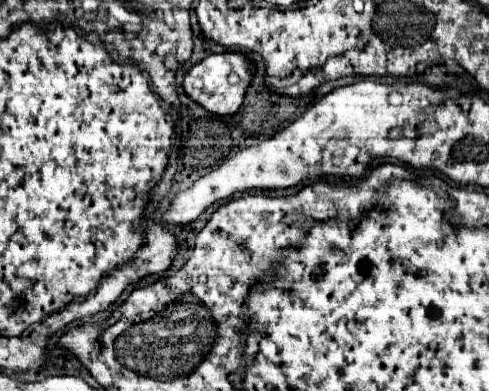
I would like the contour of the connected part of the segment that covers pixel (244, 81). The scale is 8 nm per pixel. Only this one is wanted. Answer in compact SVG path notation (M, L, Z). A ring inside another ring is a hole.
M235 52L211 54L187 70L183 78L183 90L193 102L197 102L199 106L203 106L213 114L219 114L219 116L235 114L251 82L251 70L253 70L253 64L243 54L235 54Z

